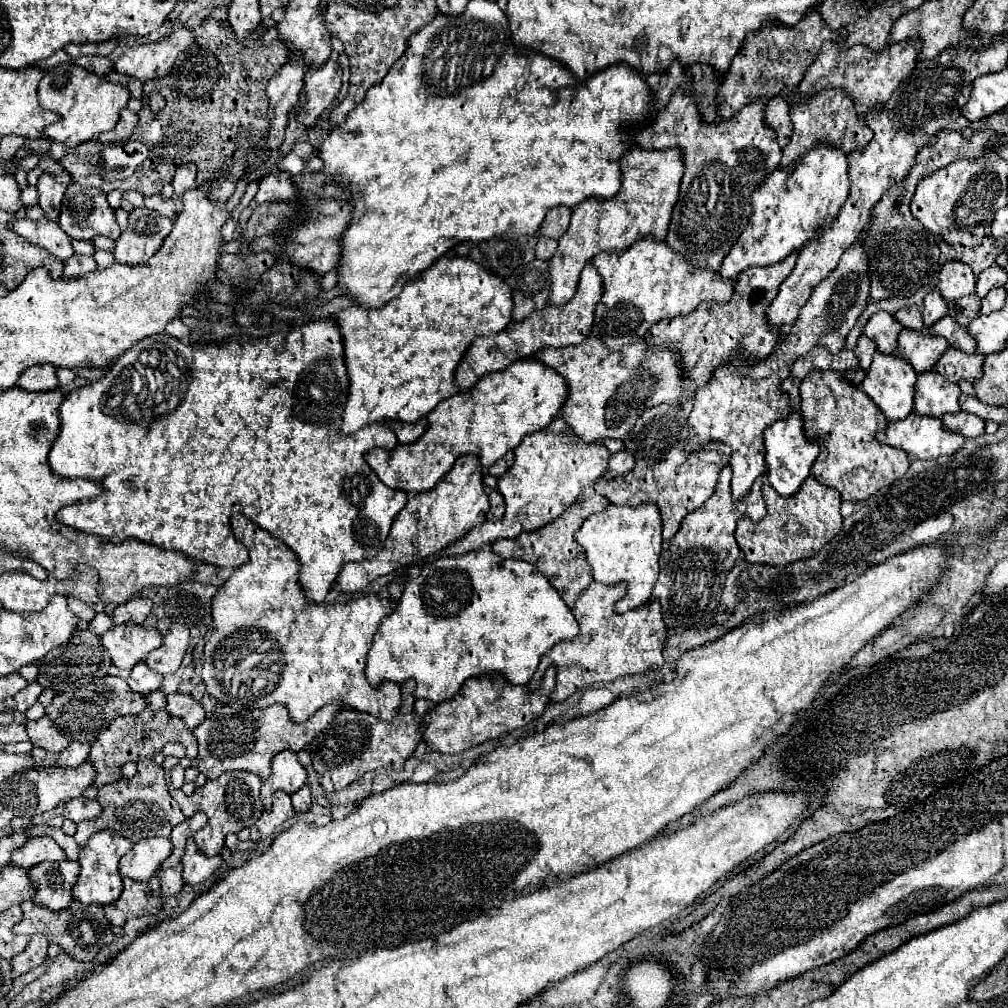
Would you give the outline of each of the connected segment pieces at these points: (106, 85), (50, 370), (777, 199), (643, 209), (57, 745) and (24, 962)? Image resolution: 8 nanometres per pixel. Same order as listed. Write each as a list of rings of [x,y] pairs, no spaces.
[[[65,62],[53,66],[45,72],[43,80],[39,82],[39,104],[45,110],[61,114],[61,122],[55,122],[43,130],[43,136],[53,142],[63,142],[67,146],[75,146],[87,140],[97,138],[101,132],[113,130],[119,112],[127,106],[131,94],[123,84],[115,84],[97,76],[91,70],[85,70],[73,62]]]
[[[39,364],[33,368],[27,368],[19,380],[17,386],[23,390],[31,390],[31,392],[47,392],[47,390],[55,390],[59,386],[59,378],[57,378],[57,368],[53,368],[51,364]]]
[[[817,144],[809,152],[785,168],[775,168],[763,182],[755,188],[753,216],[749,218],[747,230],[733,244],[731,252],[725,256],[719,272],[725,278],[735,280],[739,272],[749,266],[769,266],[793,250],[803,248],[803,244],[815,238],[817,230],[833,220],[835,212],[845,202],[849,194],[849,162],[847,154],[833,144]]]
[[[633,146],[621,158],[623,184],[619,192],[607,200],[587,198],[573,208],[571,226],[559,238],[559,248],[551,258],[551,304],[563,306],[575,296],[583,266],[601,250],[625,250],[645,234],[653,234],[657,240],[665,240],[685,170],[681,154],[681,148],[669,148],[661,152]]]
[[[45,714],[41,720],[29,720],[27,724],[27,734],[29,740],[35,746],[45,748],[47,752],[59,754],[63,748],[69,746],[69,740],[65,736],[61,736],[61,730],[57,728],[57,724],[53,724],[53,720],[49,720],[49,716]]]
[[[33,934],[27,948],[11,960],[13,970],[19,972],[19,974],[25,974],[31,968],[39,966],[47,958],[47,948],[49,948],[47,936],[45,934]]]

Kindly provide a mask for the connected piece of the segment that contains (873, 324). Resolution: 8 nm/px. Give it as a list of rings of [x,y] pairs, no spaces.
[[[877,312],[877,314],[873,314],[873,316],[869,318],[869,322],[865,324],[863,334],[869,336],[869,338],[877,344],[877,350],[879,350],[879,352],[883,352],[883,354],[895,354],[895,350],[897,350],[897,334],[899,334],[901,330],[903,330],[903,326],[897,322],[895,316],[891,316],[889,312]]]

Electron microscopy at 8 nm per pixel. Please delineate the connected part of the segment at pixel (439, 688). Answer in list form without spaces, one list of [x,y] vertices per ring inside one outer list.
[[[485,548],[457,556],[439,556],[423,564],[421,574],[405,584],[393,614],[383,618],[381,628],[373,636],[365,674],[373,686],[381,684],[381,680],[401,684],[407,678],[415,678],[415,698],[427,698],[439,704],[451,700],[471,676],[501,672],[511,684],[527,684],[541,656],[561,640],[577,638],[577,634],[579,624],[571,608],[533,564],[503,558]]]

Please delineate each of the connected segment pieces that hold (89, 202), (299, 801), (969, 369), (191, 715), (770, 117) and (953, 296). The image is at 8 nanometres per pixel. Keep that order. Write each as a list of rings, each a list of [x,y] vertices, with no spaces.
[[[79,184],[67,186],[59,224],[67,236],[79,240],[89,240],[97,234],[117,240],[121,234],[105,192],[99,188],[83,188]]]
[[[305,784],[301,790],[297,790],[291,796],[291,800],[293,800],[293,806],[295,806],[297,812],[307,812],[309,806],[311,806],[311,790],[309,790],[309,786]]]
[[[947,348],[945,354],[937,360],[935,370],[945,376],[945,380],[949,382],[959,382],[959,380],[975,380],[977,376],[981,376],[981,364],[983,364],[983,354],[981,352],[973,352],[967,354],[959,348]]]
[[[169,694],[167,696],[167,708],[171,716],[179,716],[185,720],[187,728],[193,730],[205,720],[205,710],[203,706],[189,694]]]
[[[775,96],[767,102],[765,122],[777,132],[777,142],[781,144],[781,148],[785,148],[789,136],[793,134],[793,124],[789,118],[789,104],[781,96]]]
[[[949,260],[943,264],[941,274],[939,274],[939,284],[937,284],[941,296],[949,300],[957,300],[961,296],[973,294],[975,292],[975,276],[973,270],[957,260]]]

